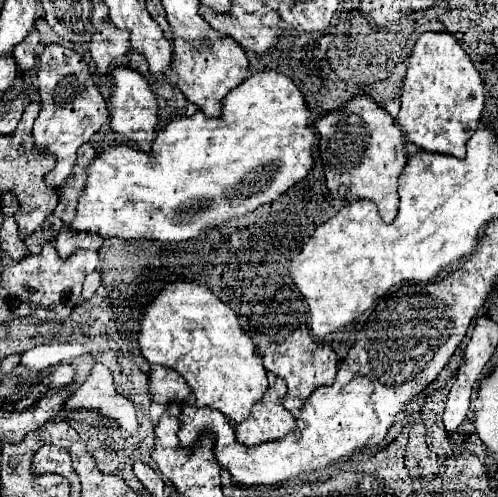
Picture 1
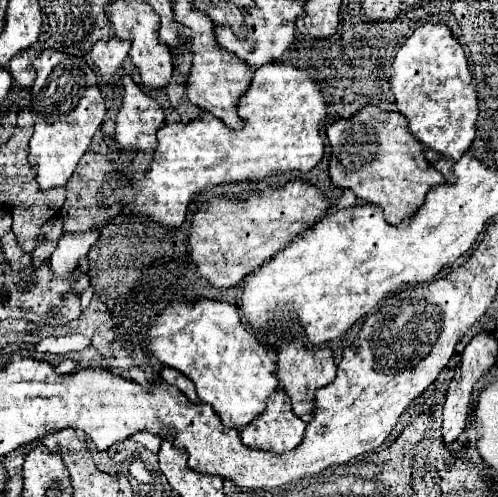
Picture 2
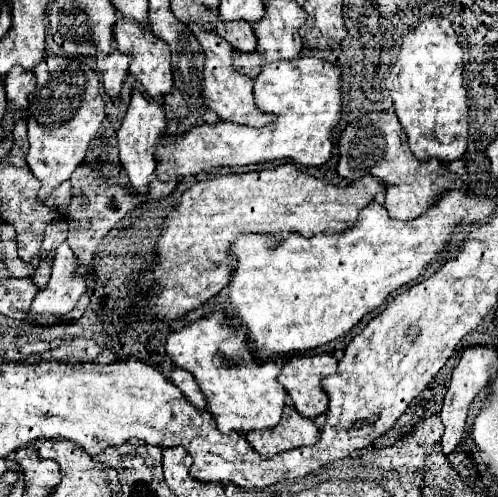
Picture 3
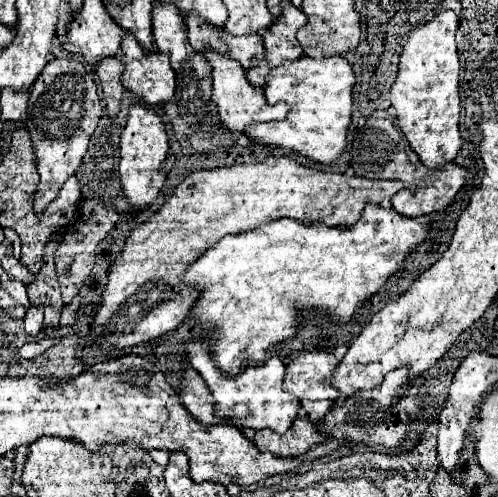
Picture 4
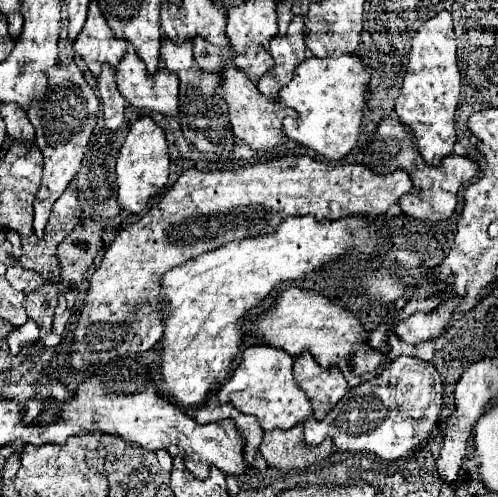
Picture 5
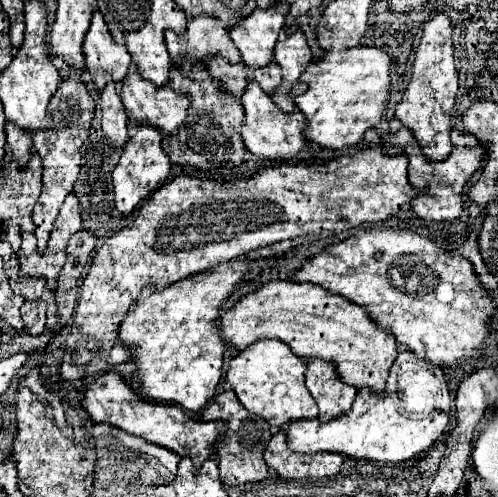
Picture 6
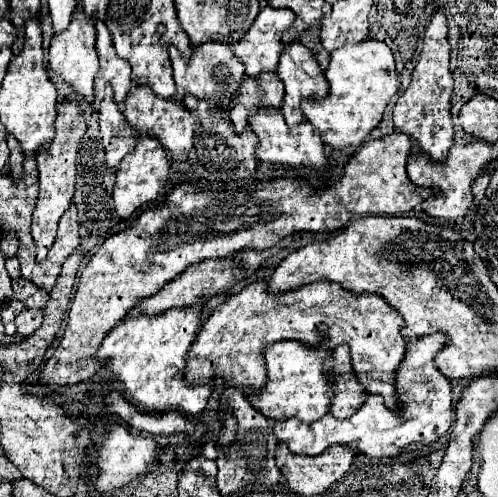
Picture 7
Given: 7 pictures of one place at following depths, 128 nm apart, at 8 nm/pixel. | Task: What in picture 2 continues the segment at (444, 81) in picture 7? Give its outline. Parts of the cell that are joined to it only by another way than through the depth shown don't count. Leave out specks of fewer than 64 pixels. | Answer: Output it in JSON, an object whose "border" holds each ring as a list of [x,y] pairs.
{"border":[[[424,24],[398,48],[392,62],[392,92],[418,142],[454,162],[462,158],[474,140],[478,104],[464,50],[446,24]]]}

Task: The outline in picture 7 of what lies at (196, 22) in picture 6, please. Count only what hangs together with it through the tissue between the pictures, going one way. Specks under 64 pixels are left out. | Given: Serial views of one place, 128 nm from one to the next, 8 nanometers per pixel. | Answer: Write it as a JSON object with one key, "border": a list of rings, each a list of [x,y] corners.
{"border":[[[206,42],[200,48],[196,48],[188,60],[188,64],[184,64],[182,54],[172,46],[170,48],[170,60],[172,60],[172,68],[174,68],[174,80],[176,80],[176,100],[182,104],[186,94],[192,94],[200,100],[210,102],[212,106],[218,106],[220,112],[228,114],[230,108],[236,102],[236,94],[240,92],[240,84],[244,80],[244,64],[234,56],[234,52],[230,50],[230,46],[222,44],[222,42]]]}

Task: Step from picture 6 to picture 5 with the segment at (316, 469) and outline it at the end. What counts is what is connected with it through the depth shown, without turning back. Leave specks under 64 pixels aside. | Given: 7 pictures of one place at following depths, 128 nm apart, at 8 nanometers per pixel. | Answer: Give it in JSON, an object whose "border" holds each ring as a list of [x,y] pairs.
{"border":[[[298,424],[290,430],[266,432],[260,454],[268,462],[268,466],[280,472],[298,472],[316,462],[328,460],[332,456],[332,440],[326,438],[320,446],[308,446],[304,442],[302,426]]]}

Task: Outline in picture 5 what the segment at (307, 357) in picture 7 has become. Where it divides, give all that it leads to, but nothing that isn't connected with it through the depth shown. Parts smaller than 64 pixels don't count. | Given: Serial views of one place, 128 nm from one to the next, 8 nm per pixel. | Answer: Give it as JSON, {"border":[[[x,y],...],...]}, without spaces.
{"border":[[[266,344],[250,346],[242,354],[242,360],[234,368],[228,382],[220,386],[218,390],[220,404],[226,404],[230,400],[240,412],[256,416],[260,426],[266,432],[276,428],[286,430],[300,424],[304,418],[312,416],[312,406],[304,390],[296,384],[292,364],[294,364],[294,358],[282,348],[272,348]]]}

